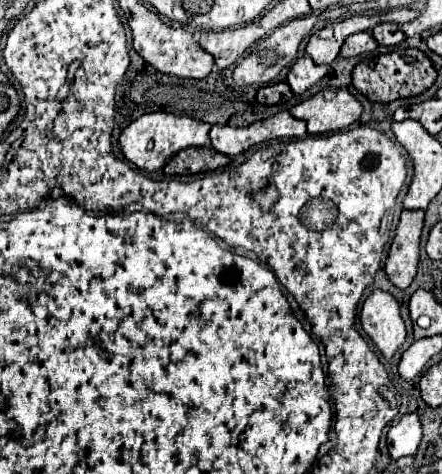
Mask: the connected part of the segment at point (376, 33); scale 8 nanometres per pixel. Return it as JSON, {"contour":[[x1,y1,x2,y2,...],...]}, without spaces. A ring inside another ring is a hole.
{"contour":[[381,23,371,33,373,33,373,37,375,37,375,41,379,45,387,45,387,47,397,45,397,43,401,43,405,39,405,33,395,23]]}

